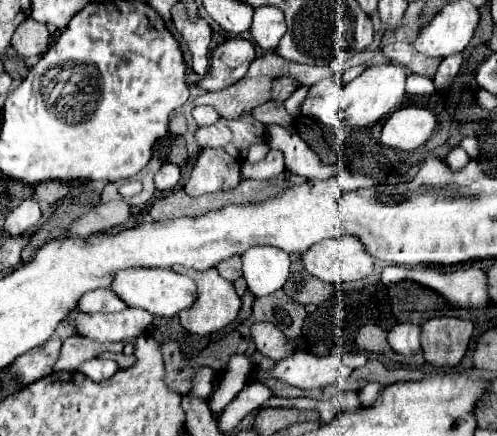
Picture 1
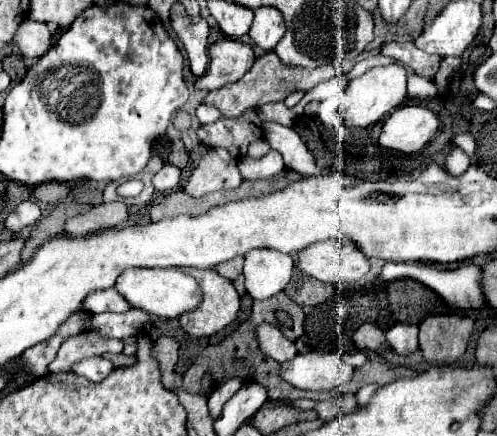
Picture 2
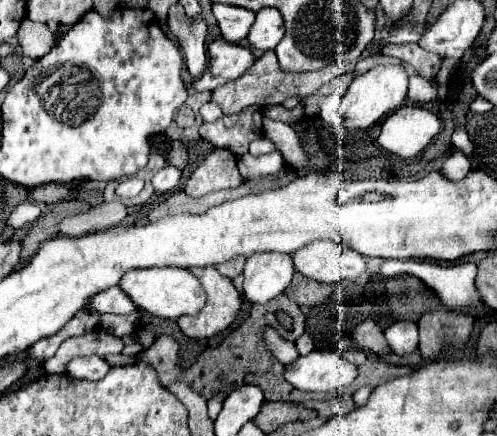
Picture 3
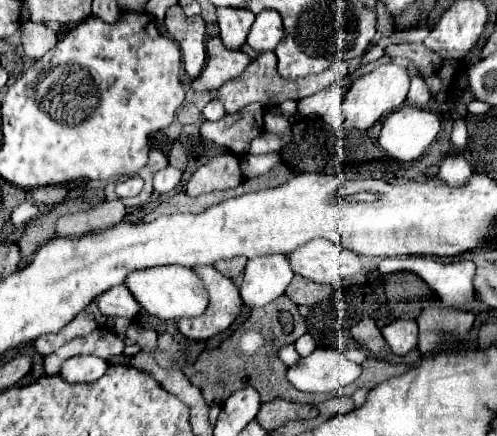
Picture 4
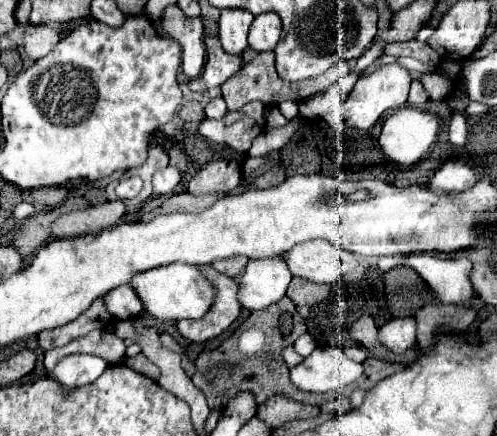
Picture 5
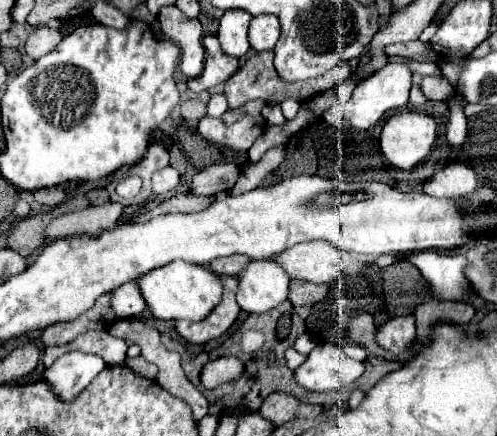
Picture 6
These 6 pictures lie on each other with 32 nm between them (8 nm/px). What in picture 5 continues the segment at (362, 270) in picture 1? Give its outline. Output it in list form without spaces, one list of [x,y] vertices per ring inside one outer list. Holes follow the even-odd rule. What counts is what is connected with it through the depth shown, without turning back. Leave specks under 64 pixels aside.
[[[312,240],[298,244],[284,254],[294,276],[316,284],[332,284],[344,274],[358,268],[358,258],[352,252],[328,244],[328,240]]]

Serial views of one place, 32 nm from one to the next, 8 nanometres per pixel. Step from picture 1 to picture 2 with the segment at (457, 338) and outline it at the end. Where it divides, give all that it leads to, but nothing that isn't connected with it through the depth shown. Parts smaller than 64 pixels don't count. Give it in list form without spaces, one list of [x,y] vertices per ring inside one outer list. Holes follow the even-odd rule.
[[[428,316],[420,324],[420,350],[434,366],[454,364],[466,350],[474,322],[460,316]]]

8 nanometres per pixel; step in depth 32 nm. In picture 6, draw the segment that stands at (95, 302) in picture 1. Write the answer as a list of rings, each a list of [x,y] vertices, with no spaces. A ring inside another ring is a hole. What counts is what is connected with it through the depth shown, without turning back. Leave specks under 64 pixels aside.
[[[128,282],[110,292],[110,308],[120,318],[134,318],[146,308],[146,302],[142,300],[138,286]]]

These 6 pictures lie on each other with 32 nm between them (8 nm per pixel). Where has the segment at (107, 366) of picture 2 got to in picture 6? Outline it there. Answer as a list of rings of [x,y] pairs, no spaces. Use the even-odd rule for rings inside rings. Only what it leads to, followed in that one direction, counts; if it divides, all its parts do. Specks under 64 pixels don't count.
[[[68,352],[60,356],[50,368],[46,368],[44,380],[52,384],[54,392],[62,400],[72,400],[104,370],[104,366],[106,364],[104,360],[100,360],[100,356]]]

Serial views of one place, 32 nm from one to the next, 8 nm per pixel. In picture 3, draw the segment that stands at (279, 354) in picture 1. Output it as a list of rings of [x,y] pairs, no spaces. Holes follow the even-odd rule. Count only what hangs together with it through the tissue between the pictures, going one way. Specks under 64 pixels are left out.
[[[264,328],[262,330],[262,342],[266,346],[266,350],[282,364],[288,364],[292,362],[294,358],[298,358],[298,352],[296,352],[296,346],[294,342],[288,342],[284,340],[276,330],[272,328]]]

